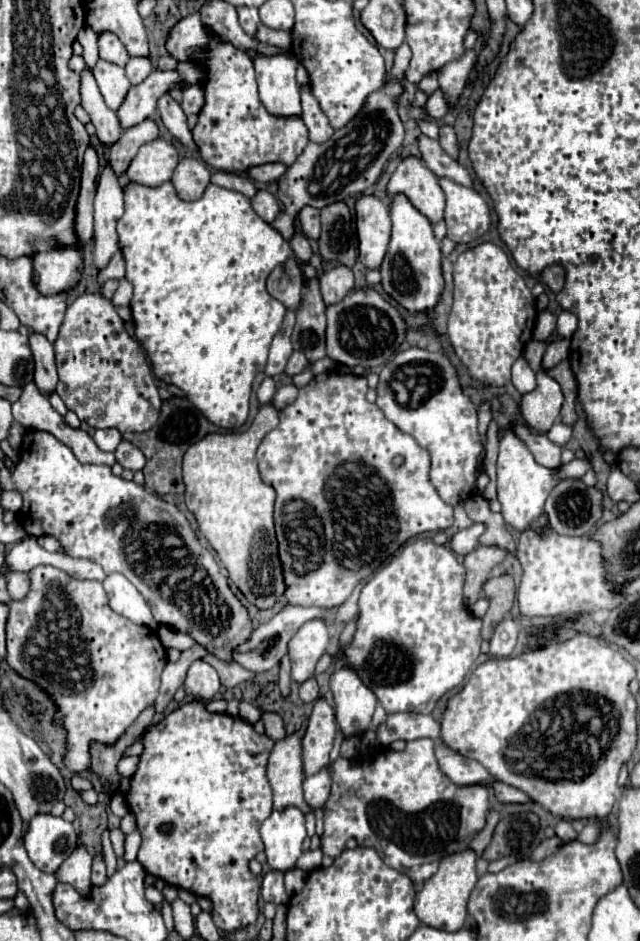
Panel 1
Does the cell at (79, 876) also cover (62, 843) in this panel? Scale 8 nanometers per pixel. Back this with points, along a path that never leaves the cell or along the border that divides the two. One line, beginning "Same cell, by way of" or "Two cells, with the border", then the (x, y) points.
Two cells, with the border (54, 874), (58, 867), (61, 867), (61, 864), (73, 854), (79, 842)

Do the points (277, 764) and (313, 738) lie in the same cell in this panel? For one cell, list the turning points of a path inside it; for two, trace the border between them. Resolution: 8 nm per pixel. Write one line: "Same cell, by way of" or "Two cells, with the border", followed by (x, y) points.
Two cells, with the border (303, 728), (305, 730), (302, 739), (302, 770), (304, 776)

